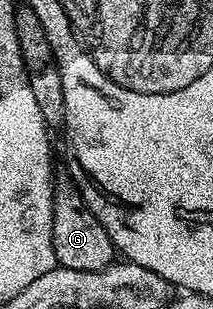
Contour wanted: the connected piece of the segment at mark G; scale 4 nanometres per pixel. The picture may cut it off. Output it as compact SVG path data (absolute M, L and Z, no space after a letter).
M65 167L58 168L53 174L51 243L55 247L57 264L71 267L71 271L99 271L106 269L115 260L111 235L107 235L107 231L103 231L103 223L91 215L79 187Z

